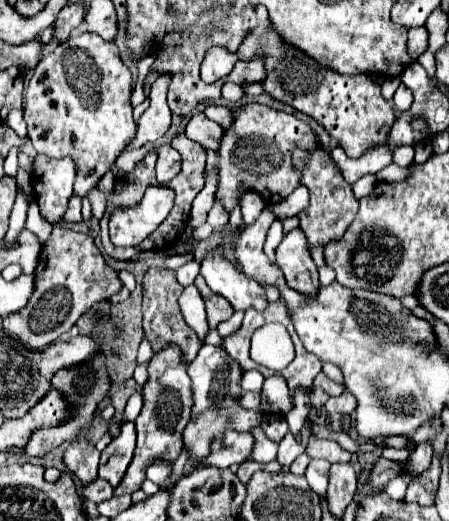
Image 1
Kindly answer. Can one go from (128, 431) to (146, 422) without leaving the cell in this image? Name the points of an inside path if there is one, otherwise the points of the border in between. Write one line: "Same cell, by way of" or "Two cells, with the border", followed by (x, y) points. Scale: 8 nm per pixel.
Two cells, with the border (114, 489), (121, 483), (134, 456), (137, 441), (137, 429), (134, 422)

